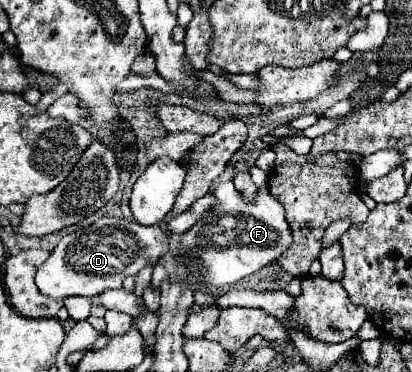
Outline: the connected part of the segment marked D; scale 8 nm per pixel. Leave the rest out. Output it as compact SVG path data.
M100 217L92 227L64 235L48 261L36 273L36 287L52 299L72 295L94 297L106 289L120 289L124 277L136 275L148 263L154 263L168 251L168 233L158 225L144 227L124 217Z

